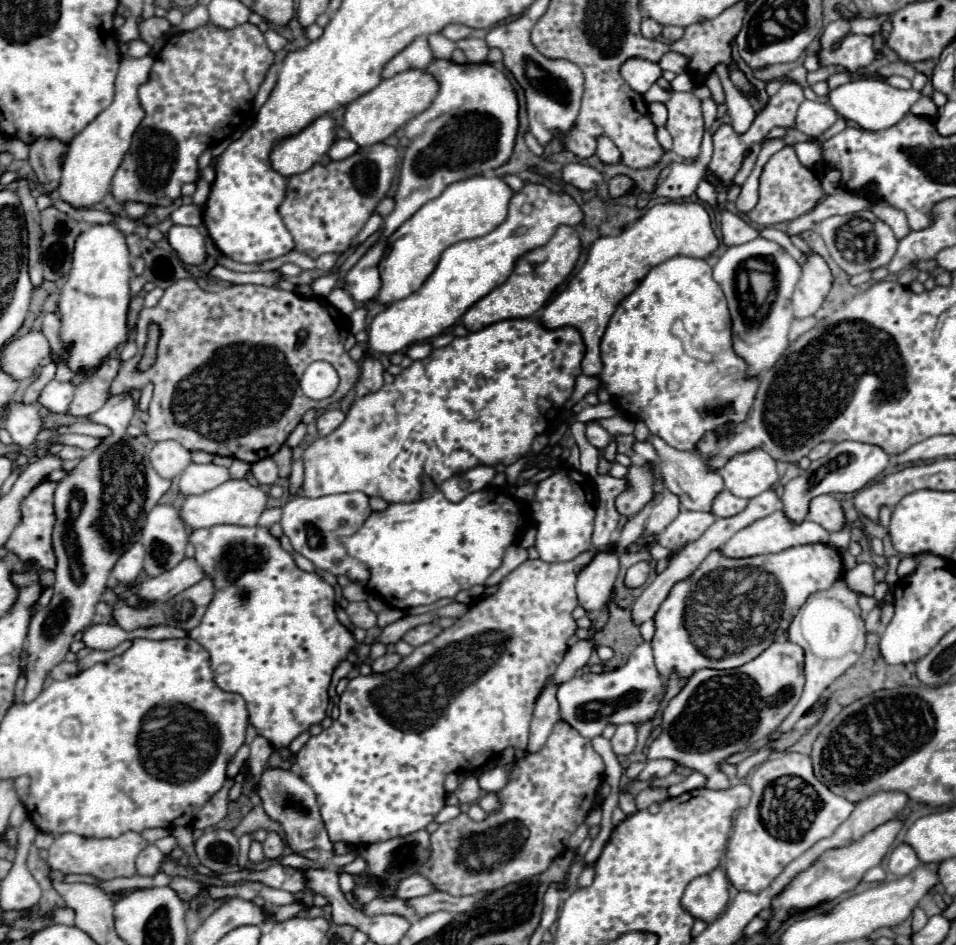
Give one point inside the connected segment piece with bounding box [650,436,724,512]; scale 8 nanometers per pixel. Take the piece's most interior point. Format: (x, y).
(684, 473)

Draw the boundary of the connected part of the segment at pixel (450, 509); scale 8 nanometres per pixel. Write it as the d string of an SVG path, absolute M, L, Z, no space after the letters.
M422 478L422 484L424 484L424 492L420 502L390 504L382 512L372 512L372 516L364 522L364 526L356 534L344 538L344 546L348 554L364 562L372 572L368 580L368 588L376 590L388 606L400 610L434 604L440 598L454 598L460 590L468 590L476 584L484 584L486 578L502 564L506 546L514 544L524 532L524 528L532 524L524 504L510 500L498 490L472 492L462 502L452 504L444 498L444 494L438 488L434 488L434 484L428 478Z

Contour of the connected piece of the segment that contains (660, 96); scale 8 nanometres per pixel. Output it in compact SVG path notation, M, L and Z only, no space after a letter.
M654 84L646 94L644 94L644 100L650 104L652 100L654 102L664 102L666 108L668 108L668 124L666 124L666 130L670 132L672 140L674 140L674 152L680 154L682 158L698 158L698 152L700 152L700 142L702 142L704 134L704 121L702 115L702 102L694 96L694 92L664 92L658 84Z

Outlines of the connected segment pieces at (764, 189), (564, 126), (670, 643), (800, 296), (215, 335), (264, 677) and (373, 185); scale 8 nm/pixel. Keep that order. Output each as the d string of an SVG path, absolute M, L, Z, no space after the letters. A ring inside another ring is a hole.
M784 146L780 152L776 152L768 164L764 166L764 172L760 176L760 202L758 206L748 214L748 218L760 226L774 226L780 222L792 222L800 218L802 214L814 210L814 206L824 196L820 182L812 174L810 168L804 168L792 146Z
M526 14L510 20L506 24L500 24L488 32L488 46L500 48L504 52L504 66L514 74L514 78L520 82L520 86L526 90L526 108L530 118L530 132L536 136L538 144L546 146L554 136L568 132L572 128L582 92L584 92L584 74L582 70L564 60L564 62L550 62L546 56L542 56L532 40L530 30L534 28L534 20L530 20Z
M802 544L776 554L752 556L740 560L728 560L720 552L712 552L704 564L688 578L676 584L660 610L656 612L656 634L652 638L652 650L658 672L666 678L672 670L680 676L690 676L702 668L738 668L758 654L762 654L774 640L784 634L810 594L828 590L844 574L842 556L828 544Z
M806 252L806 262L802 264L802 278L794 290L792 306L796 318L814 316L832 290L834 276L826 260L818 252Z
M178 280L170 288L166 288L162 300L156 308L144 308L136 326L136 344L138 354L128 362L122 362L118 376L112 382L110 394L126 392L138 388L138 378L146 378L146 382L154 384L154 396L150 406L150 428L146 428L146 436L152 442L176 440L184 448L204 450L210 454L232 456L244 462L258 462L262 458L272 456L286 442L288 434L298 426L302 416L308 410L324 410L330 404L342 400L350 388L358 380L358 364L344 350L344 342L350 330L350 320L336 312L336 308L326 298L300 298L294 292L266 288L266 286L230 286L220 292L204 292L196 280ZM148 324L158 324L162 330L158 342L158 356L152 368L146 372L138 370L138 362L142 360L146 346L146 330ZM308 330L310 340L298 346L298 332ZM324 360L330 362L338 376L338 390L326 400L308 400L300 390L300 376L304 374L310 362Z
M212 526L212 528L202 528L202 530L194 530L190 534L190 542L196 548L196 562L198 562L198 566L202 568L202 572L206 576L212 578L216 592L214 592L212 604L208 604L208 608L206 608L206 614L204 614L202 622L192 632L188 632L188 636L192 640L196 640L198 644L202 644L206 648L206 652L210 654L210 662L212 662L212 672L214 672L216 684L222 690L236 692L236 694L240 694L244 698L250 722L256 728L256 732L260 736L264 736L276 750L288 748L294 738L298 738L302 732L310 730L310 726L320 724L326 718L326 710L328 710L328 704L330 704L328 688L330 688L330 682L332 682L332 674L340 666L340 662L344 662L348 658L348 654L358 648L358 642L352 636L352 632L344 624L340 624L340 620L336 618L334 588L326 580L322 580L316 572L304 572L304 570L300 570L296 566L292 554L288 554L280 546L280 540L274 538L270 534L270 530L262 528L262 526L254 526L254 528L244 528L244 526Z
M386 144L360 148L346 160L314 164L310 170L290 176L286 198L280 206L284 226L294 238L296 250L318 258L324 252L342 254L350 248L350 240L364 228L376 204L390 190L398 152Z

